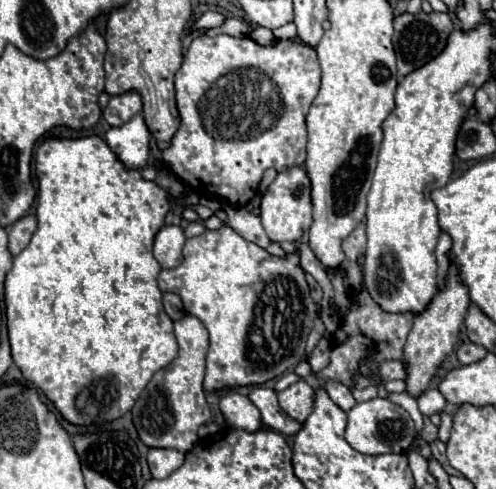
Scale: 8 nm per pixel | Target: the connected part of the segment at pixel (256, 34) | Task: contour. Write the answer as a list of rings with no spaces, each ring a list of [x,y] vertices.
[[[264,27],[252,29],[248,37],[252,37],[252,39],[254,39],[256,43],[260,43],[260,45],[270,45],[270,43],[274,41],[274,39],[272,39],[272,31],[270,31],[270,29],[264,29]]]

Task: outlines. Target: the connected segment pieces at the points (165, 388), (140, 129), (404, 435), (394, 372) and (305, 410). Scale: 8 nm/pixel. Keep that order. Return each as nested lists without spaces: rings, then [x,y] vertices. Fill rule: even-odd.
[[[186,313],[182,319],[174,321],[174,335],[178,339],[178,355],[170,365],[154,373],[144,393],[132,407],[132,421],[140,439],[148,447],[172,447],[186,453],[198,441],[198,427],[210,419],[210,407],[202,387],[206,373],[208,331],[198,317]]]
[[[140,113],[120,127],[110,127],[106,133],[106,143],[126,167],[142,169],[148,163],[150,131]]]
[[[370,399],[364,403],[356,403],[348,411],[348,427],[346,441],[364,455],[384,455],[384,453],[406,453],[416,437],[416,427],[412,417],[390,399]]]
[[[384,361],[380,365],[380,375],[384,381],[406,379],[406,365],[404,365],[404,361]]]
[[[298,381],[278,393],[278,403],[282,411],[288,413],[288,417],[292,417],[298,423],[304,423],[306,417],[310,415],[312,401],[314,401],[314,389],[306,381]]]

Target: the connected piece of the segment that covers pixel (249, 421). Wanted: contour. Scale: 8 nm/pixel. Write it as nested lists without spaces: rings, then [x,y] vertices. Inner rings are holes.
[[[228,391],[220,397],[220,411],[226,417],[226,423],[244,431],[258,431],[260,429],[260,413],[250,403],[248,397]]]

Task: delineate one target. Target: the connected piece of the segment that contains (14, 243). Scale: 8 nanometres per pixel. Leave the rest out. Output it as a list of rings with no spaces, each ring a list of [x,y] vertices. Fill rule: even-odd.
[[[34,215],[22,217],[14,223],[14,227],[8,233],[8,251],[12,257],[16,257],[28,245],[34,231],[36,231],[36,217]]]

